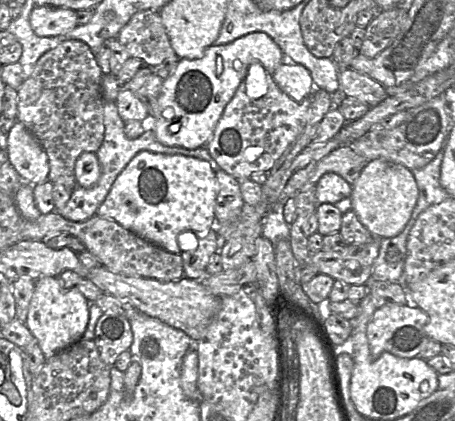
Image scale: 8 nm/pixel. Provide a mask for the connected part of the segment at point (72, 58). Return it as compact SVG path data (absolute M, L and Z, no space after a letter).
M67 40L45 52L38 59L32 74L17 89L16 120L24 124L45 149L50 167L48 181L53 185L62 185L71 192L77 186L75 163L78 157L85 152L96 153L103 143L105 101L102 77L102 71L90 47L80 40Z

